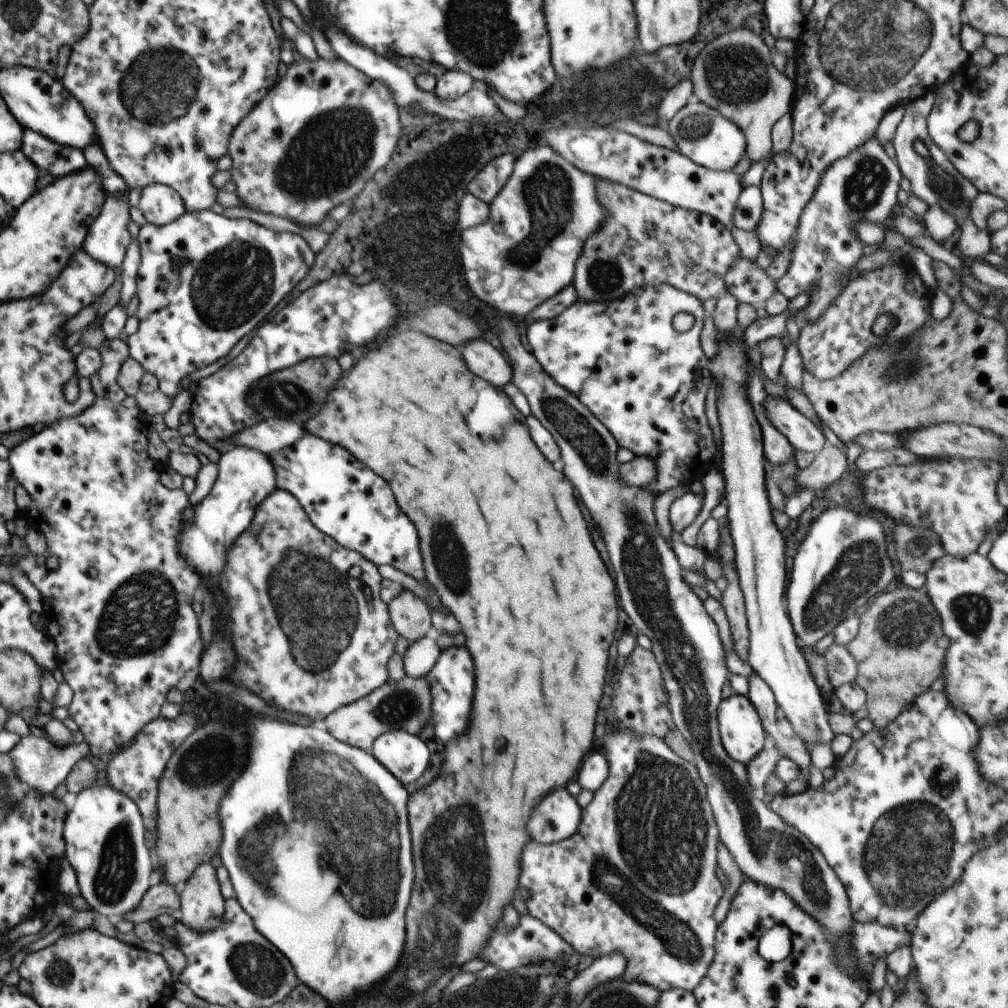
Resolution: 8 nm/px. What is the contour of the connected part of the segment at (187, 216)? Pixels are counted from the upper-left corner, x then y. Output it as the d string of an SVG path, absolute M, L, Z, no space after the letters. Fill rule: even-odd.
M212 209L205 211L196 211L189 213L186 211L179 219L173 220L168 224L156 226L152 223L144 223L140 229L139 242L141 261L137 276L137 295L139 298L138 310L136 315L139 318L139 328L135 334L128 337L129 356L137 360L146 373L156 376L159 382L159 389L174 400L180 390L180 381L184 376L200 370L212 364L213 362L226 362L233 355L235 349L245 342L248 332L254 330L259 324L266 321L268 314L276 308L279 302L284 300L286 294L294 290L294 286L306 276L306 272L311 270L310 266L314 264L315 253L310 249L306 240L290 232L274 232L263 225L259 225L248 217L245 219L229 219L216 214Z

